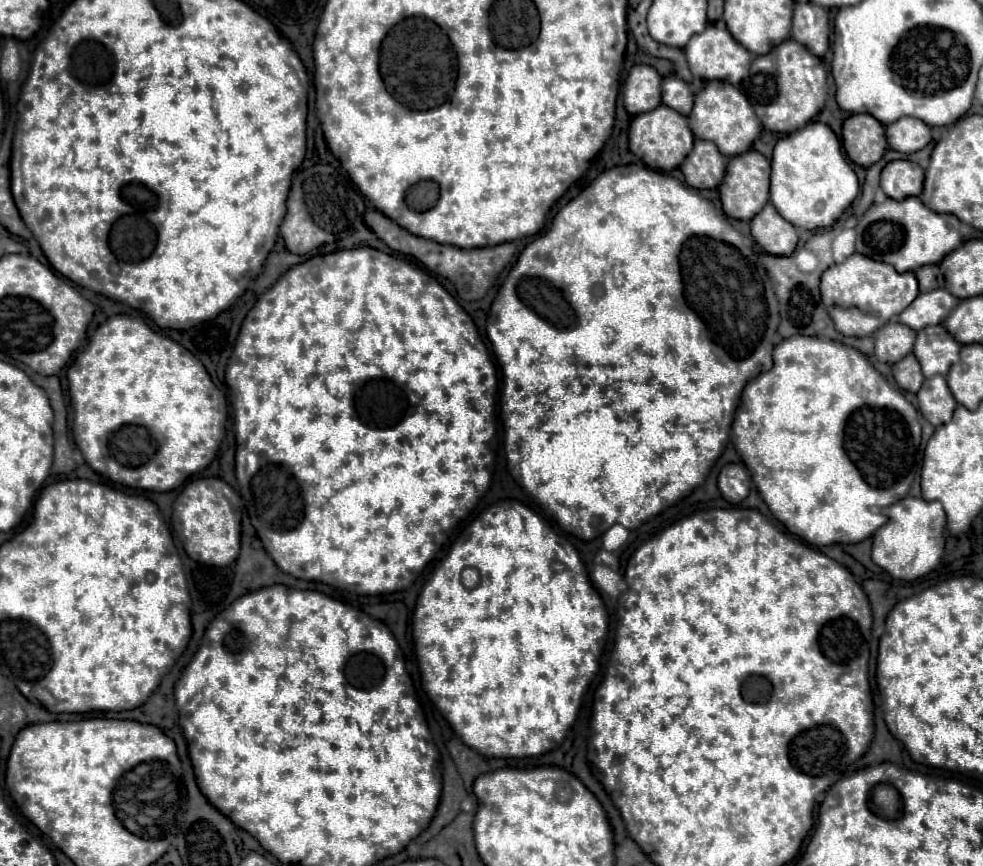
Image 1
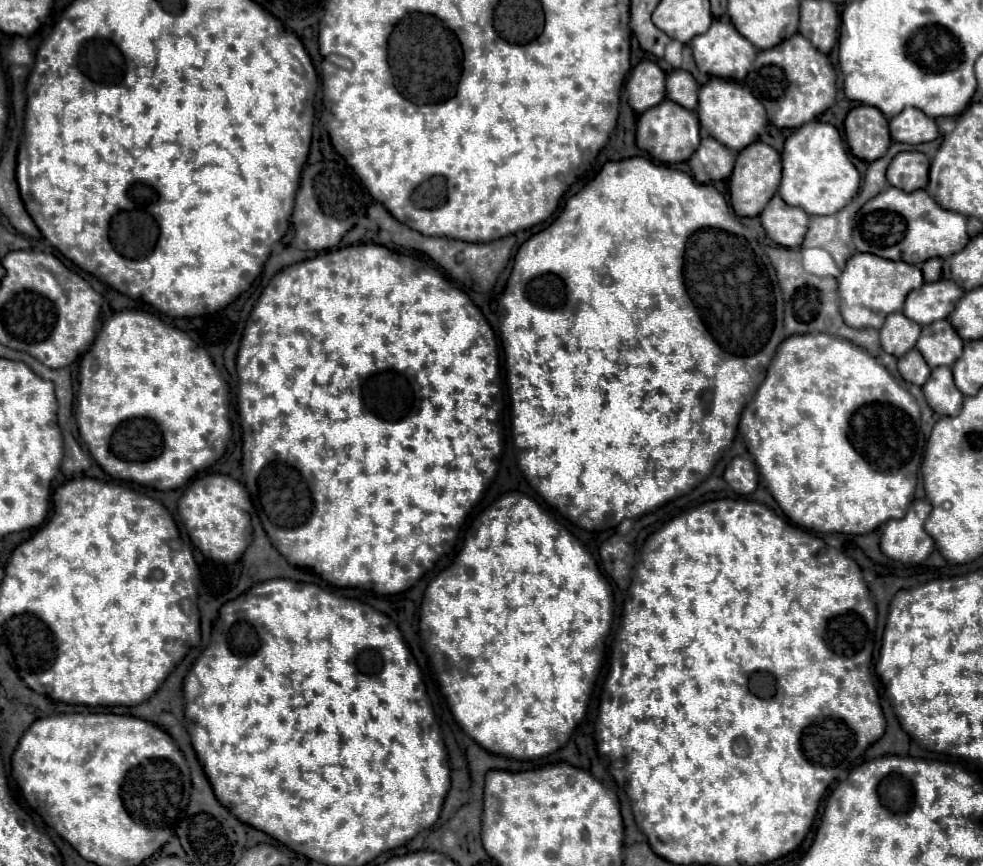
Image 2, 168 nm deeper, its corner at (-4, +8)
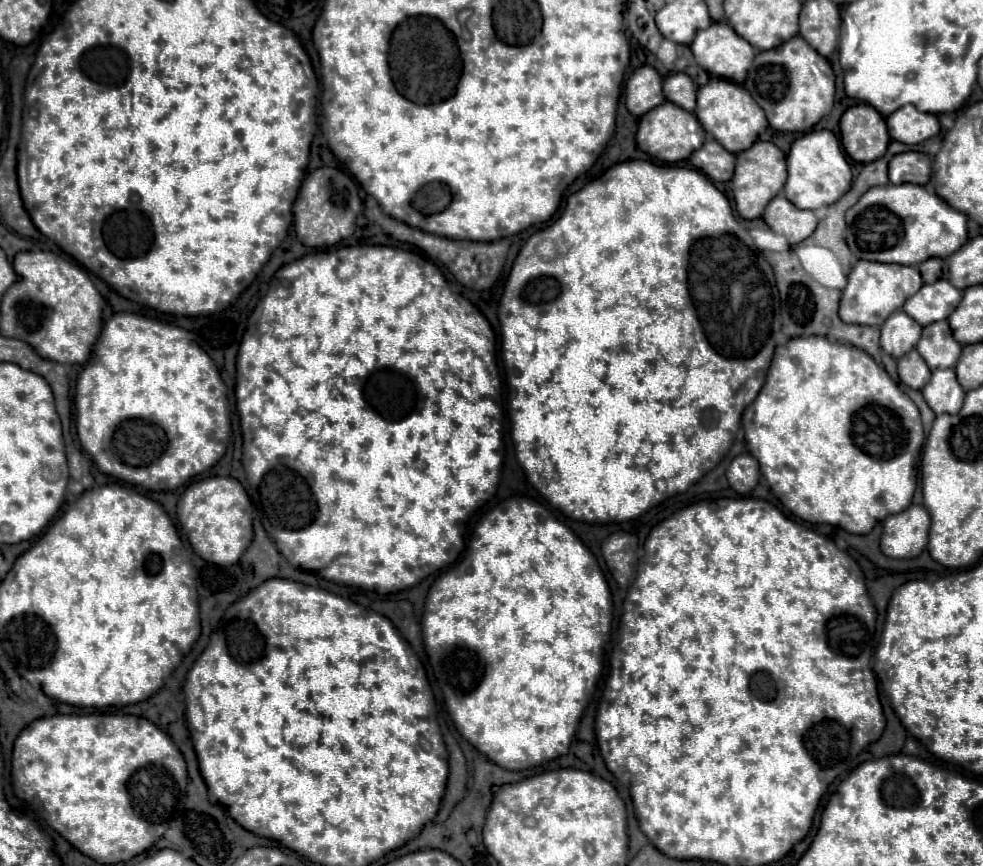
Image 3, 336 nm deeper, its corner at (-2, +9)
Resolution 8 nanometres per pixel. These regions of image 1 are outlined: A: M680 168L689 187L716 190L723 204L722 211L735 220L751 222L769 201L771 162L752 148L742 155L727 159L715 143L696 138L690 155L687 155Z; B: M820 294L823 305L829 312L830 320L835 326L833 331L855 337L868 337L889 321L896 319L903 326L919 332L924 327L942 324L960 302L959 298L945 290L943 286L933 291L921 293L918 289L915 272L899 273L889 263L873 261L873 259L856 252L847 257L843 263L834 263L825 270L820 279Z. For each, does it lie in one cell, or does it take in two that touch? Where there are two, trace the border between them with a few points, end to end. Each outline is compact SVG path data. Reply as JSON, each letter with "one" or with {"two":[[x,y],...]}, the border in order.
{"A":{"two":[[728,159],[725,164],[723,177],[716,190]]},"B":{"two":[[920,292],[908,305],[897,318]]}}

